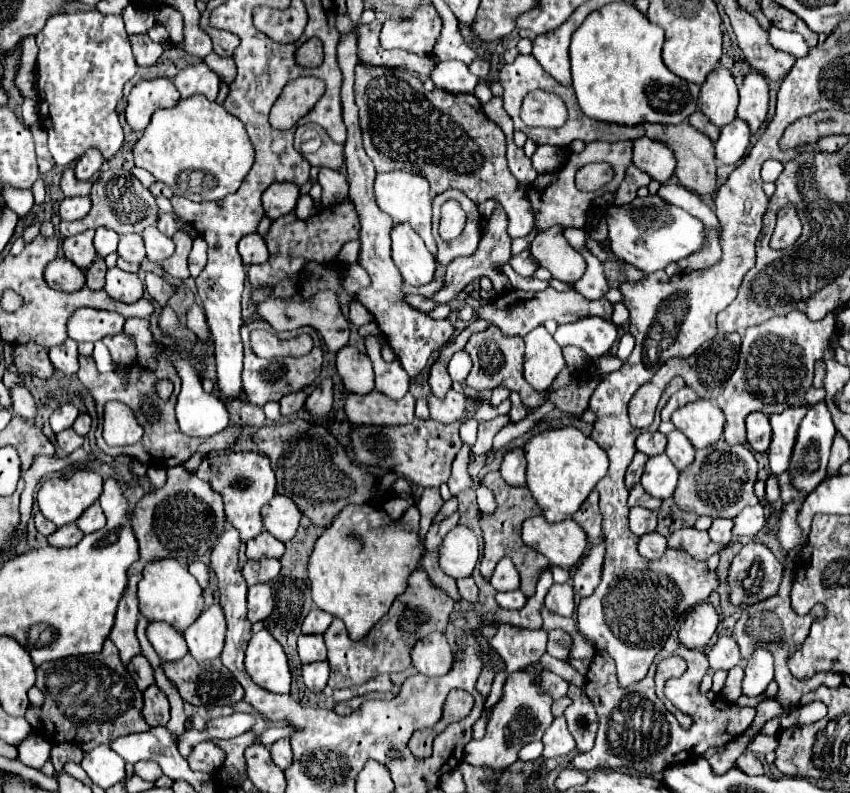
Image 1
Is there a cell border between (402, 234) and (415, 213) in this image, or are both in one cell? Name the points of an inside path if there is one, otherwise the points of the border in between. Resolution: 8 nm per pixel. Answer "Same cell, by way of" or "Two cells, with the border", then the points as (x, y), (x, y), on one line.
Two cells, with the border (395, 223), (409, 224), (421, 236), (421, 239), (425, 242), (426, 248), (428, 248), (428, 250), (436, 257)

